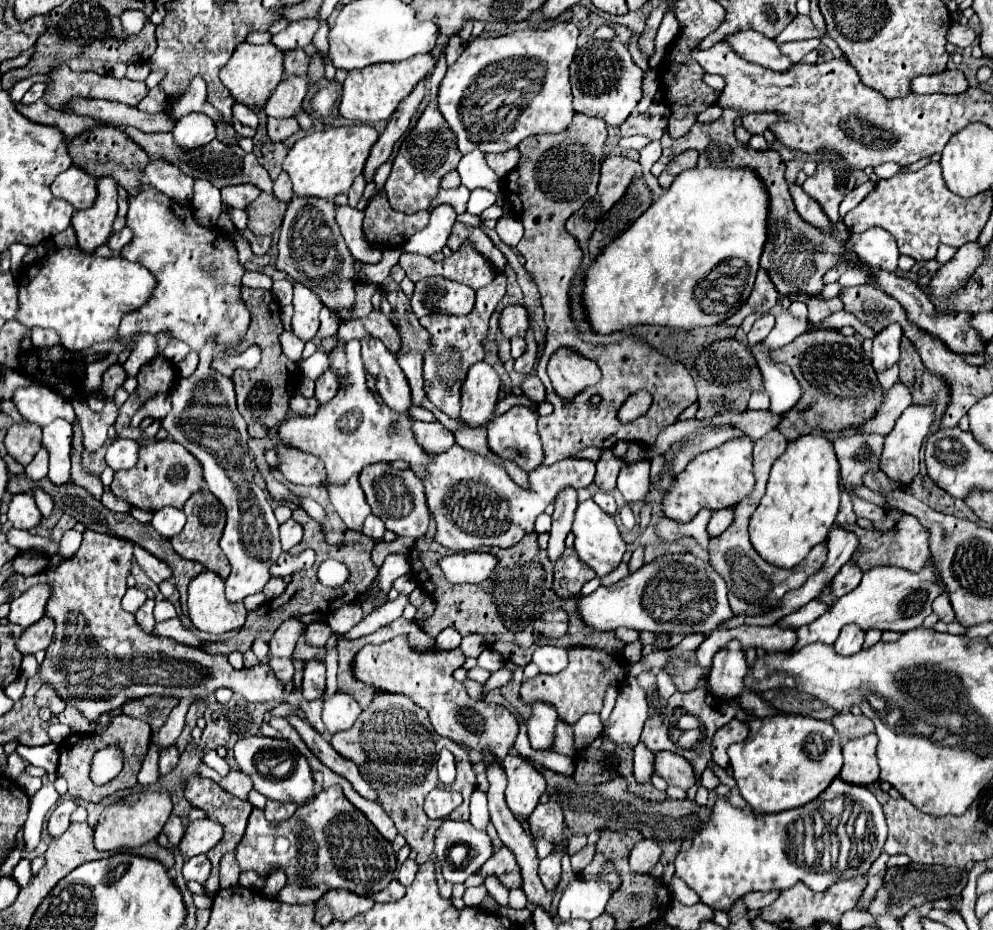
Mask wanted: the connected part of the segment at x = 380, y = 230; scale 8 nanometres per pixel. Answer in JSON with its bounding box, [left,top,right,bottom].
[363,194,429,248]

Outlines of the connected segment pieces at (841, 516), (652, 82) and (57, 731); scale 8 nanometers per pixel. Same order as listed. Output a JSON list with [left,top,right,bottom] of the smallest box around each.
[[836,490,857,524],[637,68,659,112],[47,724,71,744]]

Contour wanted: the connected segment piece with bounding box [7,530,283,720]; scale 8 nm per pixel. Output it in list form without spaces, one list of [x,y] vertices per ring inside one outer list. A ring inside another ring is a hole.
[[[85,530],[81,548],[75,552],[75,556],[63,560],[59,566],[47,568],[47,570],[43,570],[43,572],[39,572],[39,574],[35,574],[35,576],[29,576],[29,578],[25,578],[25,576],[21,576],[21,574],[13,574],[13,576],[7,578],[7,584],[11,586],[11,598],[9,598],[9,602],[15,600],[19,594],[27,592],[33,584],[49,584],[49,586],[51,586],[51,596],[49,596],[47,606],[45,606],[45,616],[51,616],[51,618],[55,620],[57,628],[55,628],[55,638],[53,638],[51,646],[47,648],[47,656],[45,656],[45,662],[41,664],[39,672],[41,672],[41,678],[43,678],[45,682],[51,682],[51,684],[55,686],[55,690],[59,692],[59,696],[61,696],[67,704],[71,704],[71,706],[75,706],[77,710],[81,710],[87,718],[97,720],[103,712],[113,712],[113,710],[117,710],[123,702],[135,700],[135,698],[143,698],[143,696],[149,696],[149,694],[171,694],[171,696],[179,696],[179,698],[185,696],[185,694],[207,696],[207,694],[213,694],[215,690],[219,690],[219,688],[225,686],[225,688],[231,688],[235,694],[241,694],[247,702],[271,702],[271,700],[281,700],[281,698],[283,698],[283,684],[277,680],[277,676],[273,674],[273,670],[271,670],[269,666],[261,666],[261,664],[259,664],[259,666],[253,666],[253,668],[235,670],[235,668],[227,662],[227,656],[207,654],[205,650],[195,650],[195,648],[187,648],[187,646],[183,646],[183,644],[177,644],[177,642],[171,640],[171,638],[161,638],[161,636],[155,636],[155,634],[145,634],[145,632],[141,630],[141,626],[135,622],[135,616],[129,614],[129,612],[125,612],[125,610],[121,608],[121,604],[119,604],[119,598],[123,598],[123,594],[125,594],[125,590],[127,590],[127,576],[131,574],[131,560],[133,560],[133,544],[131,544],[131,542],[119,540],[119,538],[109,536],[109,534],[97,534],[97,532]]]

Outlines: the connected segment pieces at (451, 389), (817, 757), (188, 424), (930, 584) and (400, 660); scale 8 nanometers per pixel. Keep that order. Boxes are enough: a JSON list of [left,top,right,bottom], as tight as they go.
[[419,274,507,418],[727,711,843,814],[161,336,281,602],[793,558,943,652],[353,636,519,760]]

